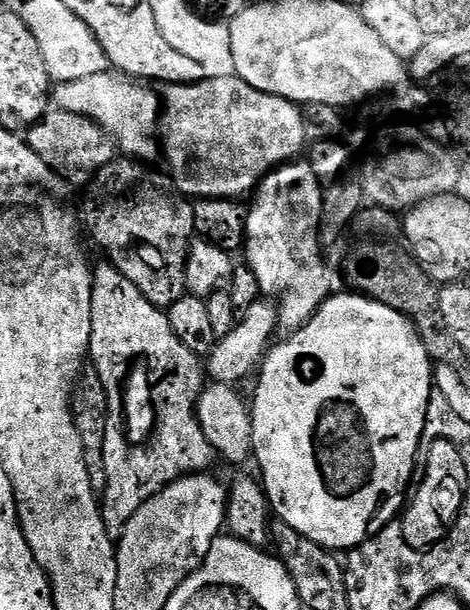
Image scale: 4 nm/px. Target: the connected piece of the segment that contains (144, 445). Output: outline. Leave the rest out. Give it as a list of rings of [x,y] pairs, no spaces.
[[[102,260],[98,266],[92,267],[93,272],[93,291],[91,292],[91,340],[89,341],[88,357],[93,358],[91,363],[92,369],[96,371],[99,380],[102,381],[103,389],[107,394],[107,422],[106,422],[106,440],[103,442],[103,468],[106,469],[106,478],[103,481],[105,491],[100,491],[99,505],[101,508],[101,519],[107,528],[107,532],[111,536],[120,536],[123,528],[131,520],[131,516],[135,516],[135,512],[139,512],[139,508],[147,500],[151,500],[159,491],[170,486],[175,480],[184,478],[187,474],[196,474],[205,472],[210,469],[215,452],[211,448],[211,444],[207,440],[207,436],[203,436],[203,428],[197,419],[197,401],[201,398],[201,392],[207,385],[206,367],[203,365],[202,359],[191,352],[191,348],[187,348],[184,344],[179,344],[179,336],[175,336],[175,332],[171,332],[171,324],[169,323],[168,313],[162,307],[151,304],[151,300],[147,300],[147,296],[143,296],[143,292],[139,292],[139,288],[135,288],[135,284],[131,284],[131,280],[127,280],[119,268],[115,268],[112,262]]]

